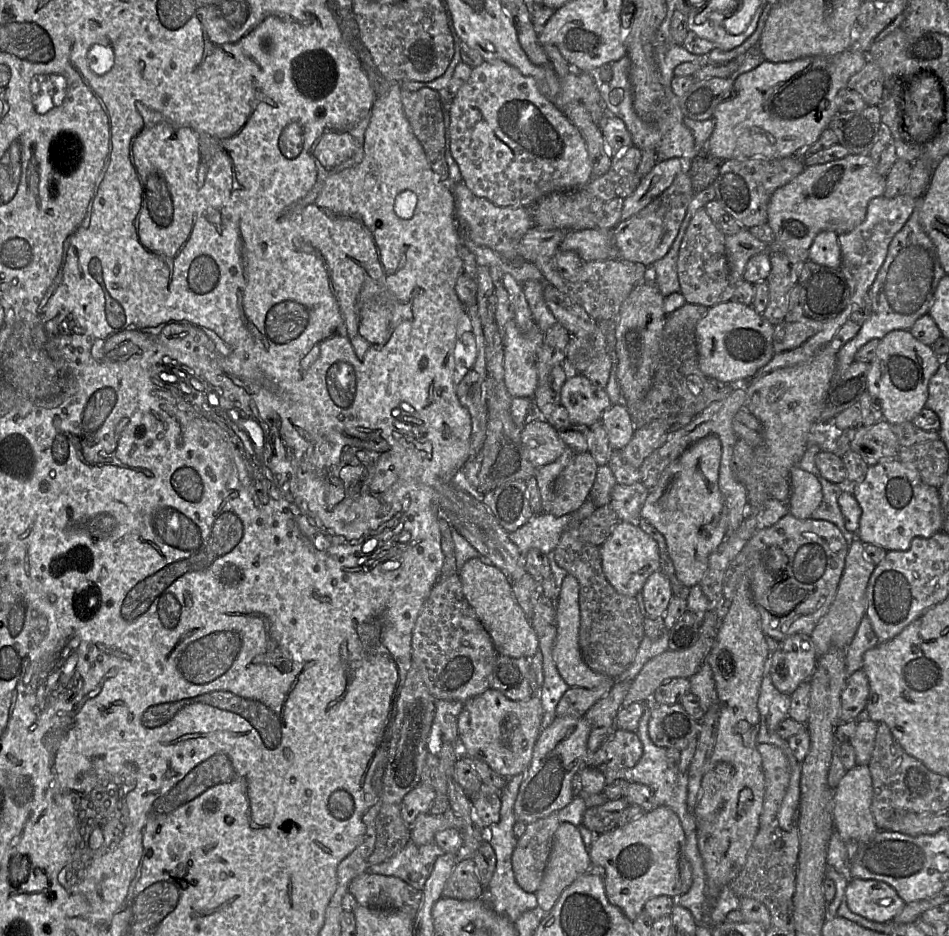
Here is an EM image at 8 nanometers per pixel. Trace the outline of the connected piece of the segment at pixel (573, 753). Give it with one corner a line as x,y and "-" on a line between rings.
582,716
555,718
549,727
541,730
515,799
516,821
533,823
563,809
574,799
572,779
588,767
587,741
591,729
589,722

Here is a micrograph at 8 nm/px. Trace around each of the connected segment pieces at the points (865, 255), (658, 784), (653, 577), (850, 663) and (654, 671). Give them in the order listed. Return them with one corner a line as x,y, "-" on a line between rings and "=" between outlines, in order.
909,194
899,195
894,198
887,198
884,195
875,197
868,203
864,221
849,233
838,235
841,249
840,269
851,289
852,313
827,345
837,353
846,342
858,333
865,320
870,316
871,300
869,290
885,260
890,242
909,219
914,206
915,199
=
647,709
637,728
636,734
643,744
643,754
633,768
605,769
606,786
610,786
616,780
625,780
629,783
644,784
650,787
659,806
668,807
679,817
685,832
686,840
690,840
689,815
687,814
687,786
688,775
682,775
677,765
670,765
666,756
666,749
655,745
649,737
648,723
650,710
=
661,570
656,571
649,576
641,593
649,617
661,621
673,596
669,579
=
866,615
861,620
857,632
846,649
846,675
852,675
858,670
862,670
865,653
876,647
880,643
870,620
=
714,608
709,609
703,617
699,638
691,648
685,651
667,650
648,661
640,673
632,680
627,695
624,698
623,707
633,703
651,702
655,691
665,681
674,678
690,679
700,668
703,661
705,661
715,640
719,624
718,612

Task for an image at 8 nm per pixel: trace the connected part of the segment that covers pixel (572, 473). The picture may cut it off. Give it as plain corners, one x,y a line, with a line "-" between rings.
590,452
576,453
554,482
550,513
559,517
576,512
589,498
597,469

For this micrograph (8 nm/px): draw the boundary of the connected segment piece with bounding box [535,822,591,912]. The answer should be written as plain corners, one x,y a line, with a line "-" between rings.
569,822
560,823
554,834
553,846
546,869
538,890
535,892
538,906
544,911
550,911
562,892
579,876
591,868
589,849
585,846
579,828

